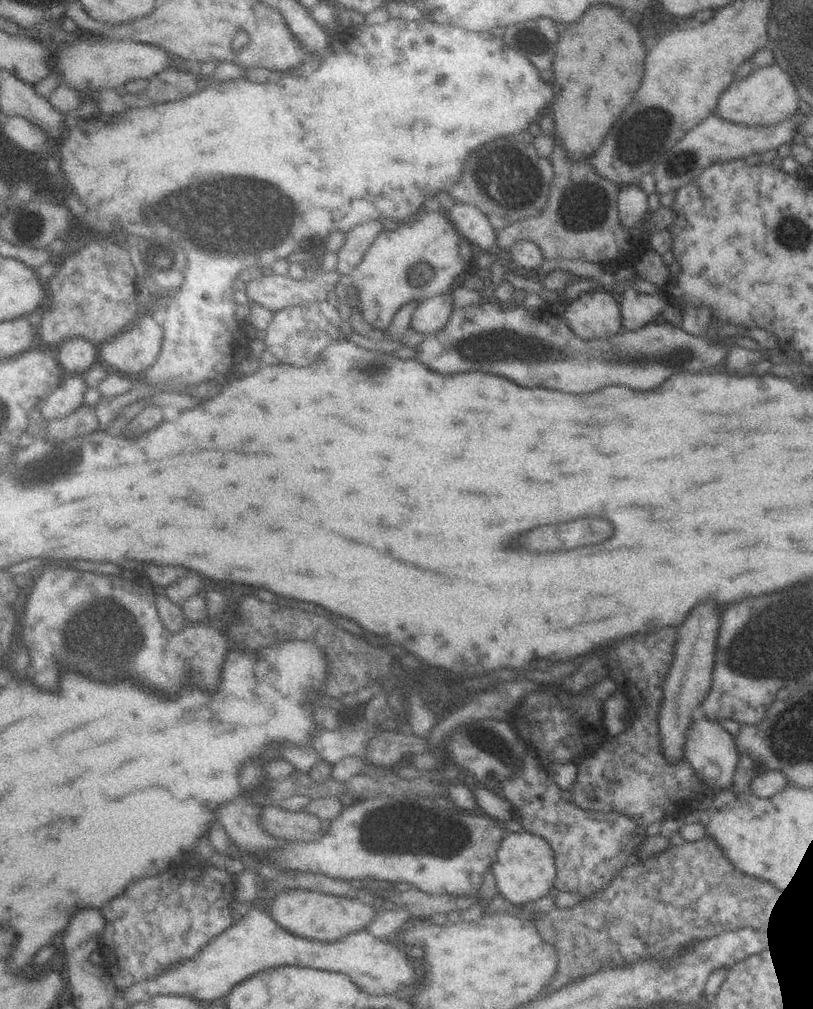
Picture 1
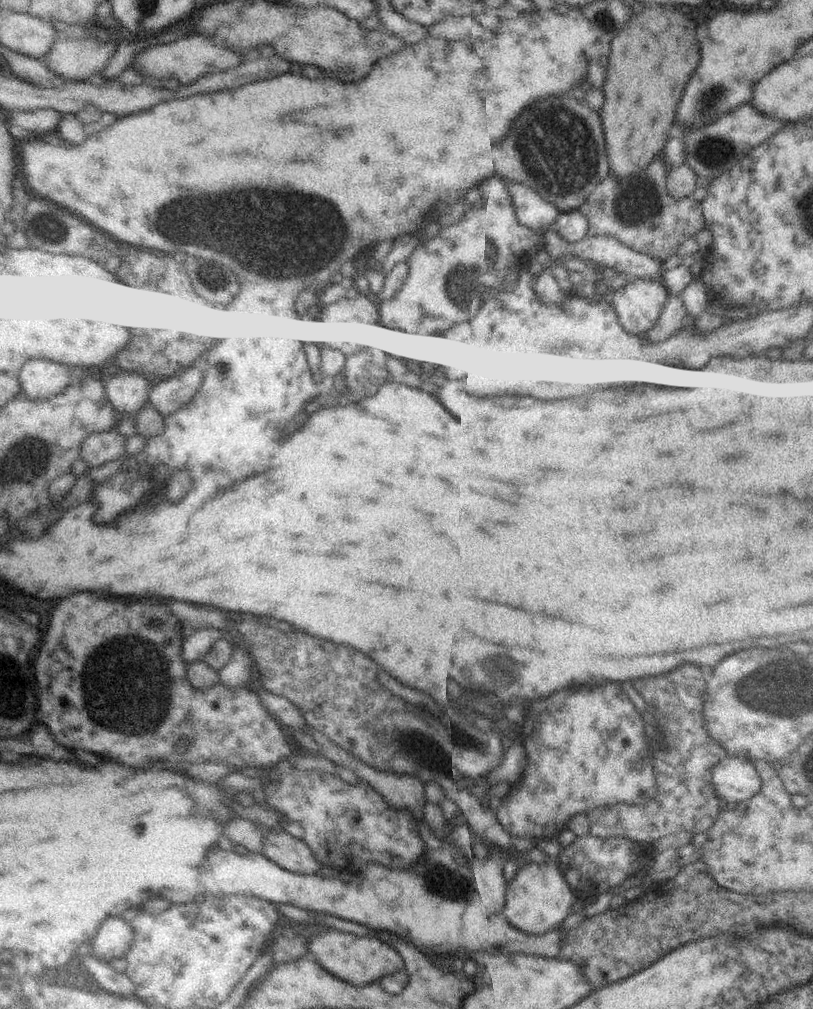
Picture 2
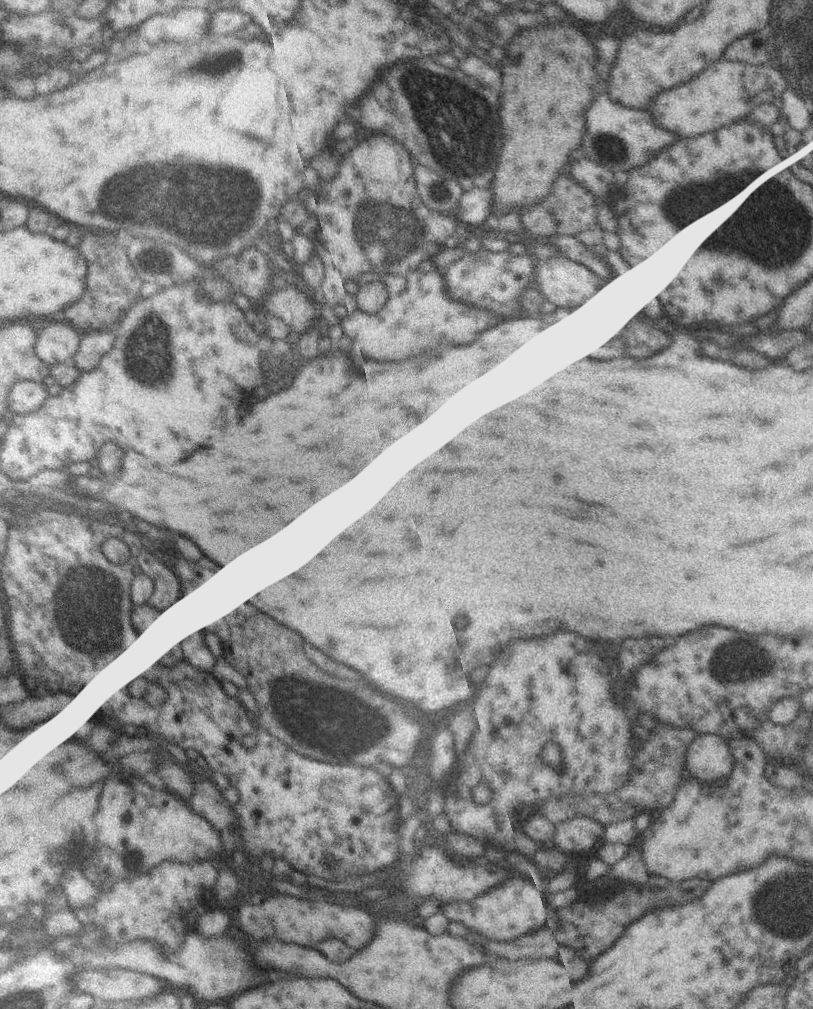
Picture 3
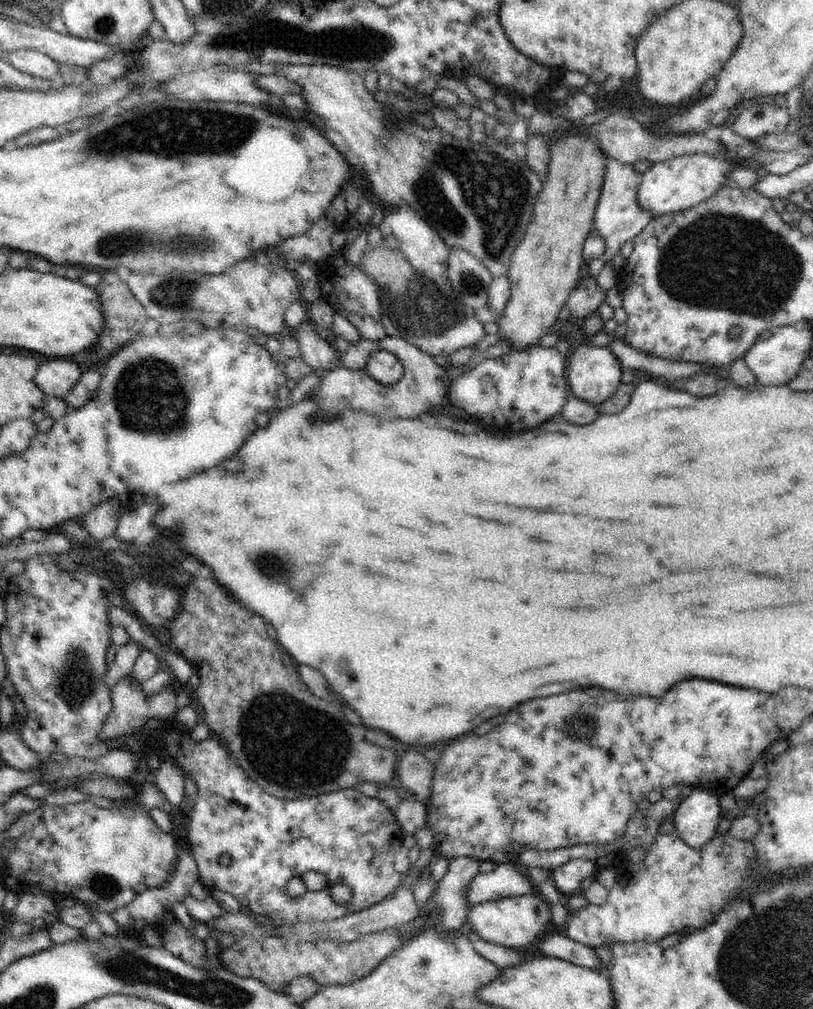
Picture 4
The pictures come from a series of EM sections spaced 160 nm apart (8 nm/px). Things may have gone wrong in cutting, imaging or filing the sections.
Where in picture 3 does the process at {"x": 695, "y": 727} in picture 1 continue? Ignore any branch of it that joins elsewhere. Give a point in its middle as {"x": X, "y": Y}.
{"x": 709, "y": 758}

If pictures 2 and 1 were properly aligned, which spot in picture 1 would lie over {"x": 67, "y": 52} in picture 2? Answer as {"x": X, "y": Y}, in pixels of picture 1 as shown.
{"x": 30, "y": 40}

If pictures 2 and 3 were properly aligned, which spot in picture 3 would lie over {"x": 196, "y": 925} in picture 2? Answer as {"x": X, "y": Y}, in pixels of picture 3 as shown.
{"x": 149, "y": 897}

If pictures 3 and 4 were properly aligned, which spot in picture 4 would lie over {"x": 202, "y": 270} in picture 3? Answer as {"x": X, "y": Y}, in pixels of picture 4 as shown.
{"x": 210, "y": 303}

